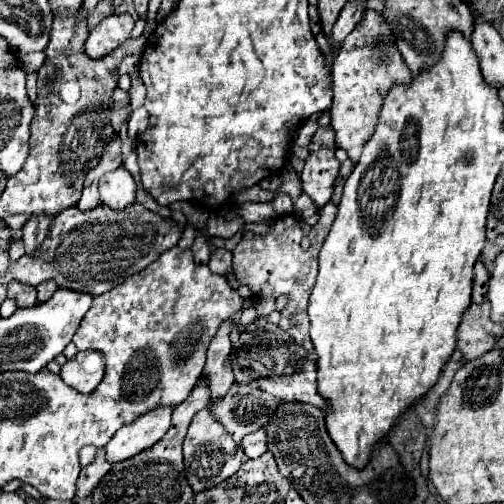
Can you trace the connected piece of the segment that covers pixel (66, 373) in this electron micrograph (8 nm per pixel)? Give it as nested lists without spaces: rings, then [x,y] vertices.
[[[83,350],[83,352],[77,352],[73,358],[69,358],[61,366],[59,374],[65,384],[69,384],[71,388],[83,394],[89,394],[101,382],[103,370],[105,370],[103,354],[97,350]]]

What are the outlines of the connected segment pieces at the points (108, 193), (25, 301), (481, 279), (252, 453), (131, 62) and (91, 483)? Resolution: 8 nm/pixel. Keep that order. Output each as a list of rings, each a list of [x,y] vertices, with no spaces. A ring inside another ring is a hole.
[[[117,168],[101,178],[101,202],[111,210],[125,210],[135,202],[135,182],[125,168]]]
[[[13,280],[13,282],[9,284],[7,292],[9,292],[7,296],[9,296],[11,300],[15,300],[19,308],[27,308],[27,306],[37,304],[37,290],[35,290],[35,286],[29,286],[29,284],[23,284],[23,282]]]
[[[479,260],[479,262],[475,264],[475,278],[473,278],[473,296],[471,296],[471,302],[481,304],[481,302],[485,300],[487,282],[489,282],[489,272],[487,272],[487,266]]]
[[[257,430],[257,432],[253,432],[253,434],[247,434],[245,438],[243,438],[243,442],[241,442],[241,448],[243,448],[243,452],[245,452],[245,456],[247,458],[257,458],[257,456],[261,456],[263,452],[267,452],[267,444],[265,444],[265,432],[263,430]]]
[[[127,54],[119,62],[119,74],[131,74],[131,76],[135,76],[137,72],[139,72],[139,56],[137,54]]]
[[[103,448],[97,450],[97,456],[95,460],[81,470],[79,474],[79,480],[77,480],[77,496],[79,498],[87,498],[91,496],[91,492],[97,488],[97,484],[101,482],[101,478],[111,470],[111,464],[105,460],[105,454],[103,454]]]

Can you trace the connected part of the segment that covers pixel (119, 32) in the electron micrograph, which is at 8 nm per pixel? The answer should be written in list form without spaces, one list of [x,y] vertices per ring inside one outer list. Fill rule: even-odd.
[[[111,14],[101,20],[91,32],[85,42],[85,54],[91,58],[101,58],[115,48],[119,48],[125,40],[129,40],[133,30],[133,16],[131,14]]]

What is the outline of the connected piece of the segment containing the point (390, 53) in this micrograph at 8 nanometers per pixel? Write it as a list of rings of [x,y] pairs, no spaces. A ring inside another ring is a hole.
[[[365,10],[361,24],[343,40],[341,48],[333,60],[333,104],[329,108],[331,128],[335,132],[335,144],[343,148],[353,162],[359,160],[365,140],[373,134],[377,112],[381,110],[381,100],[387,96],[395,82],[409,82],[411,70],[401,60],[397,48],[393,48],[393,32],[381,14],[375,10]]]

